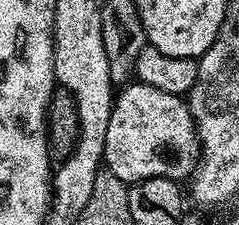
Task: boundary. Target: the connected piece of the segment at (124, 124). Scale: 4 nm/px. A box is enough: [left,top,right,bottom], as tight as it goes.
[103,80,199,183]

